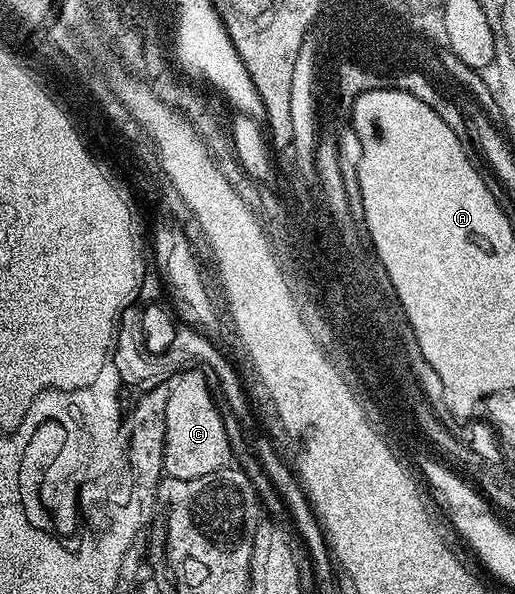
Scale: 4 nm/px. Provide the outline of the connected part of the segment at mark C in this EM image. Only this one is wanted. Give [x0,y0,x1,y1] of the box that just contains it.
[163,369,232,481]

